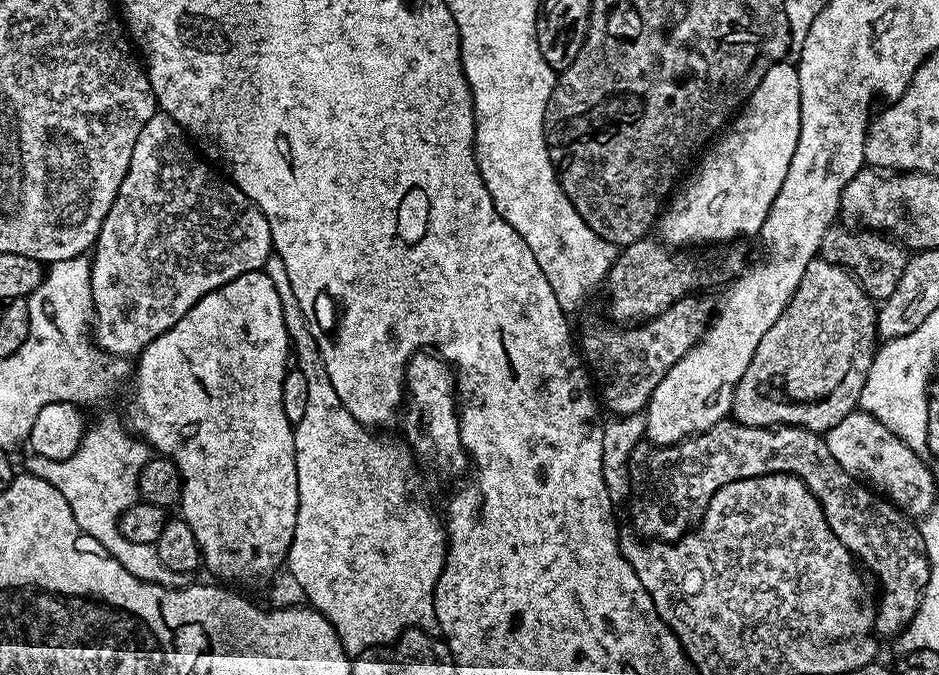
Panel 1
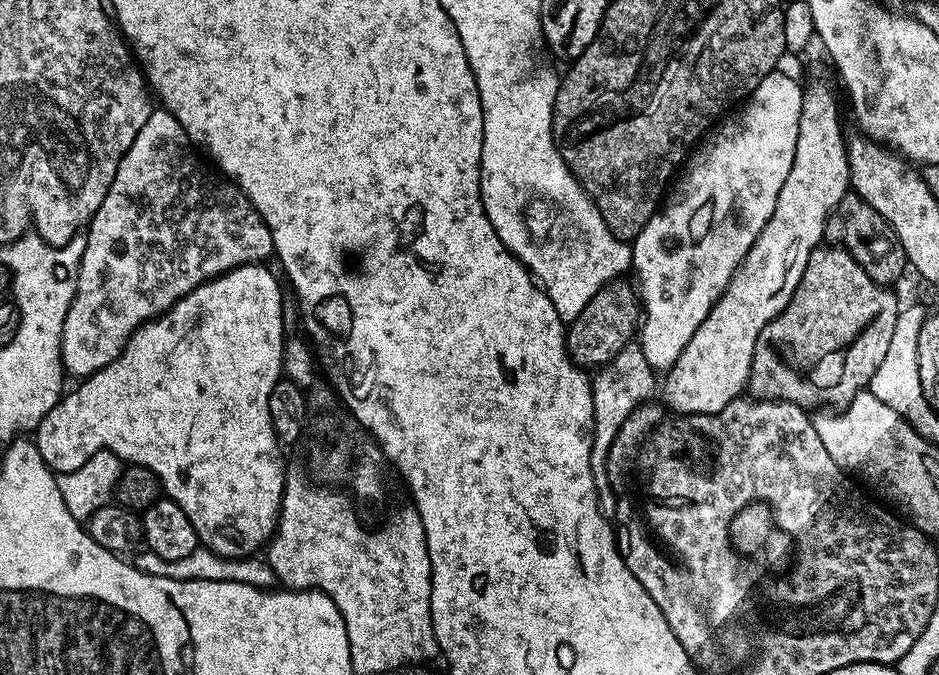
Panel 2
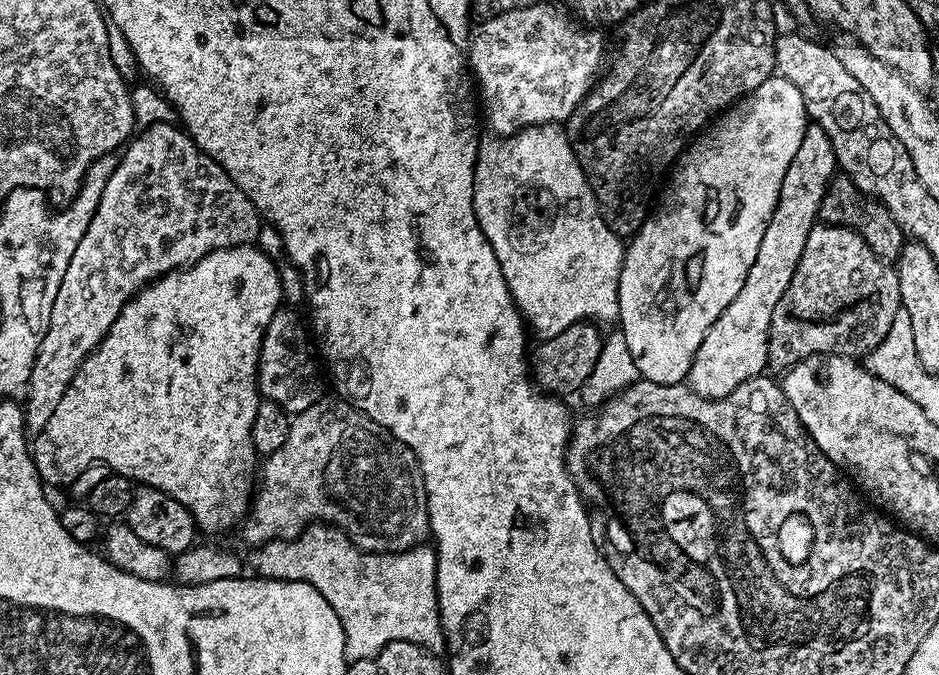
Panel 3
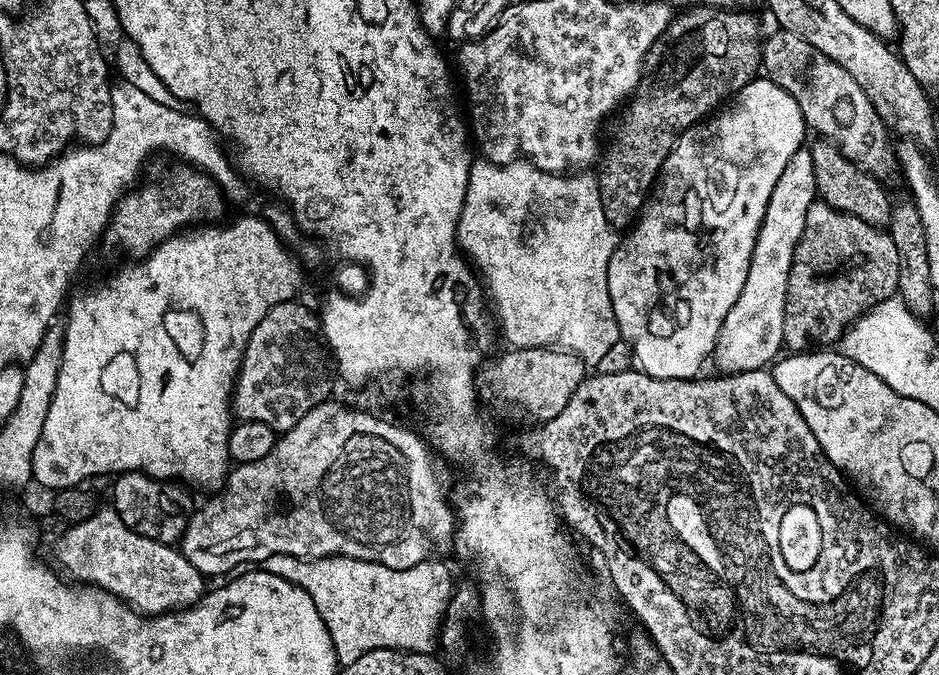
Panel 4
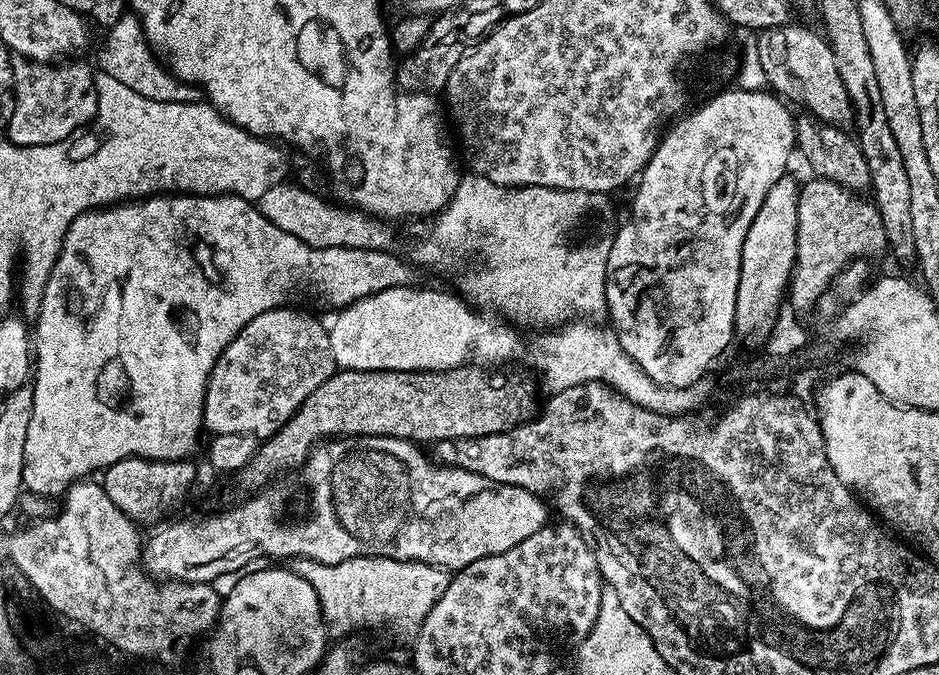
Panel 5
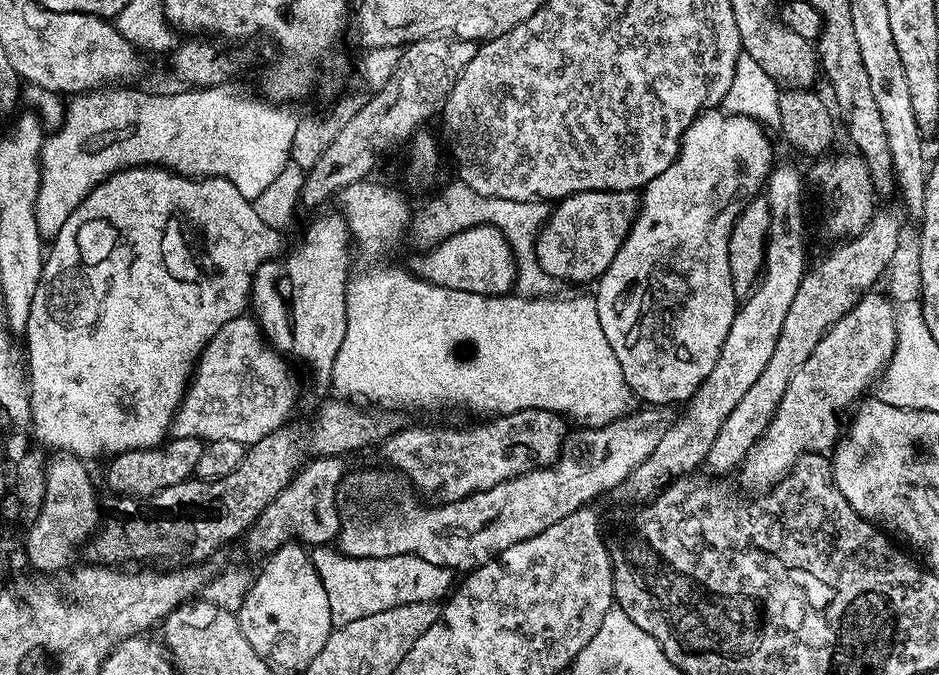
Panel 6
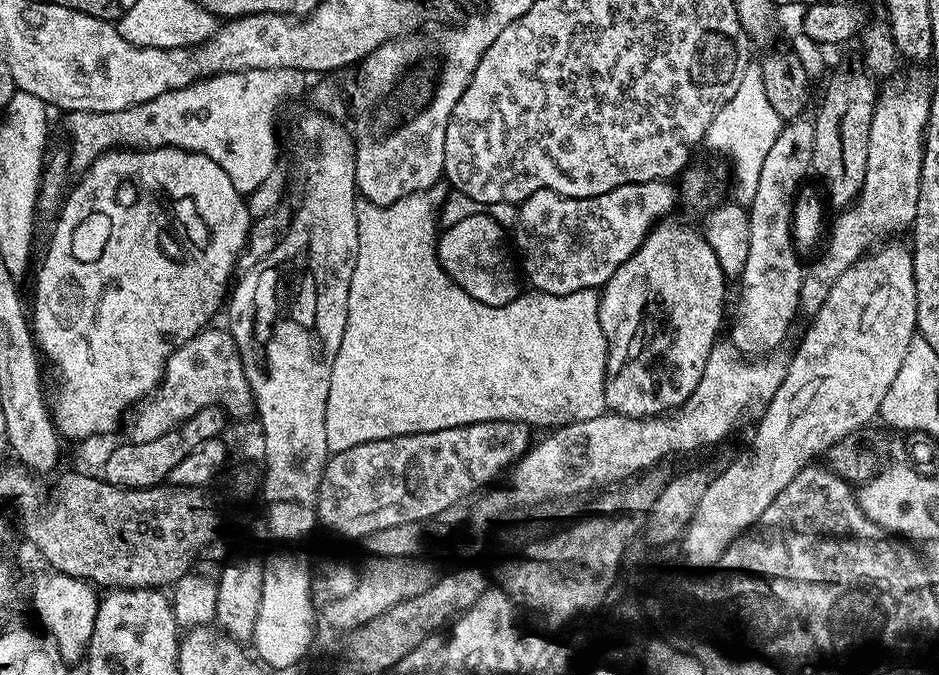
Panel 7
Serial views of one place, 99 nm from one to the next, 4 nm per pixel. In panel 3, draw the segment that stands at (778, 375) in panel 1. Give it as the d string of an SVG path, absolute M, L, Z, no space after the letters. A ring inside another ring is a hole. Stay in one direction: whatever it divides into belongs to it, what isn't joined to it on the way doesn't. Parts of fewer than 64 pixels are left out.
M817 222L806 238L794 278L790 278L790 286L786 286L770 318L771 367L783 369L810 356L825 354L867 357L886 338L899 309L895 267L874 254L854 230Z

